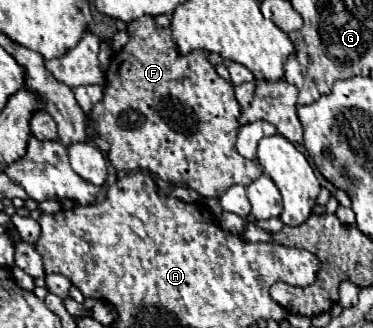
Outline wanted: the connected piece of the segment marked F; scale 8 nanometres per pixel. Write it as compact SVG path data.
M152 16L128 22L126 30L130 42L122 52L112 56L106 70L104 98L92 108L96 132L110 144L108 160L112 166L124 172L148 172L162 182L184 184L204 198L220 198L230 186L248 186L260 178L262 166L236 152L240 106L234 98L234 86L216 74L214 66L204 60L202 52L180 56L174 48L170 28L164 30L156 26Z

